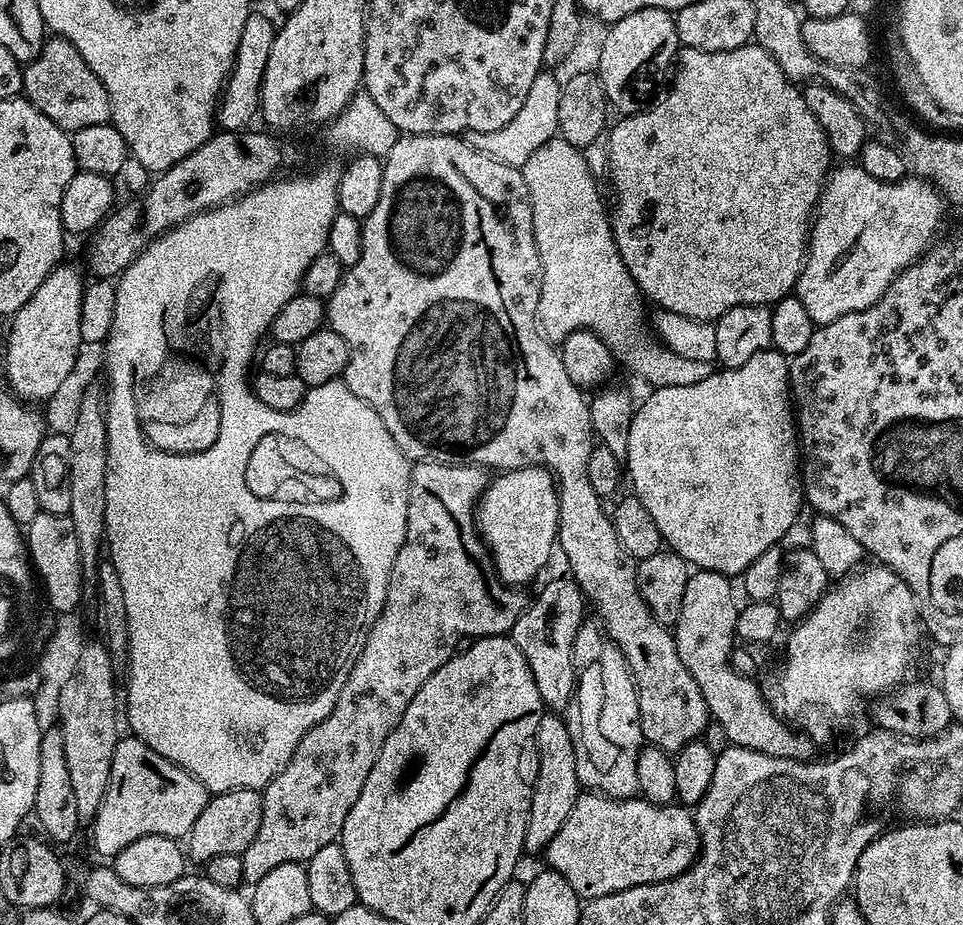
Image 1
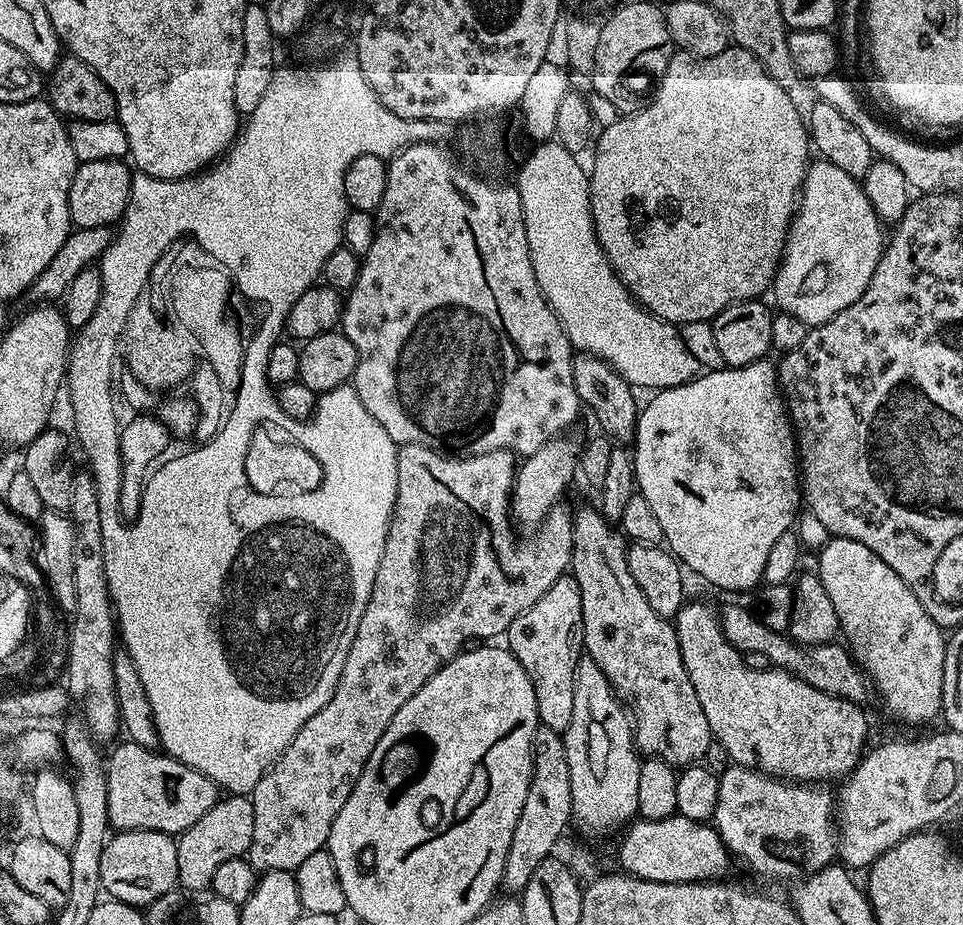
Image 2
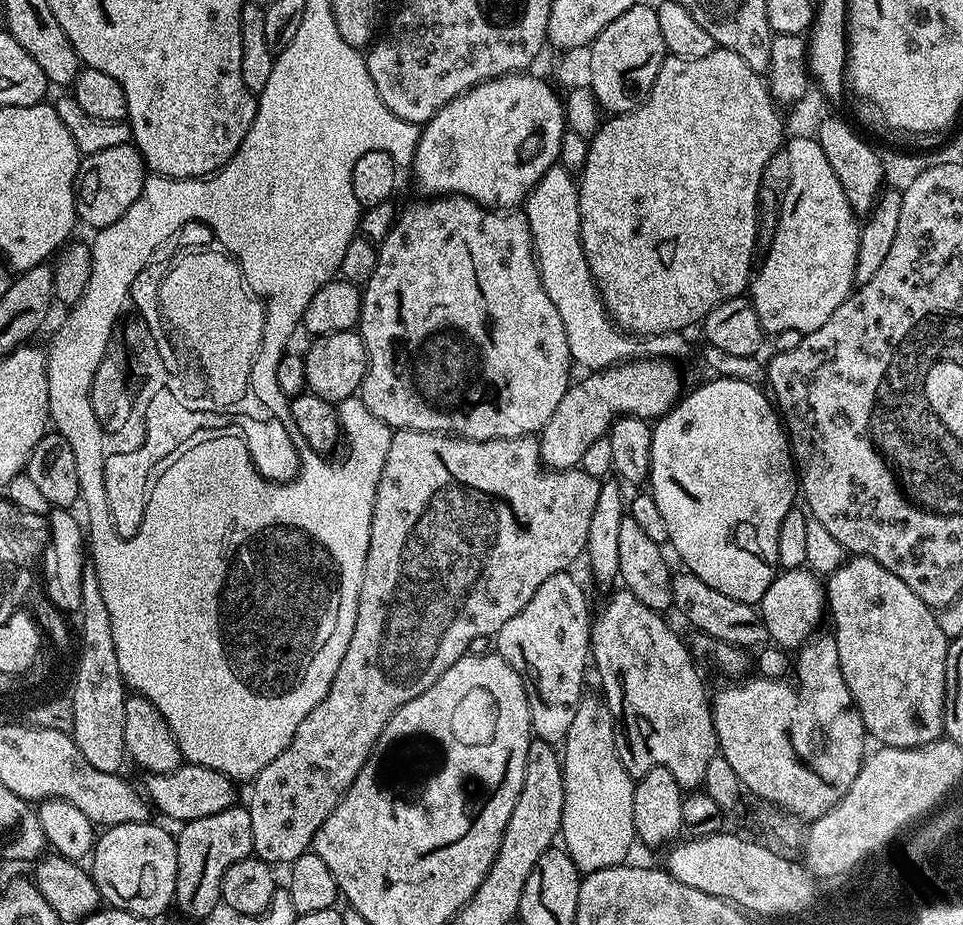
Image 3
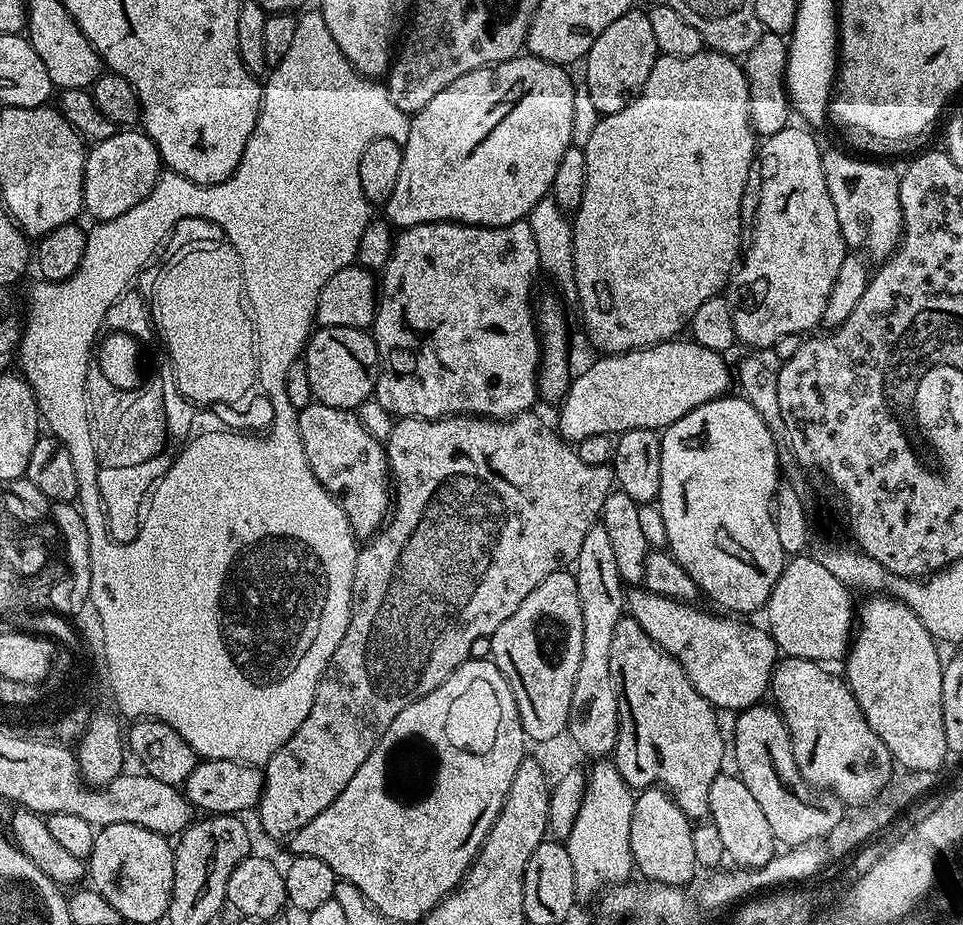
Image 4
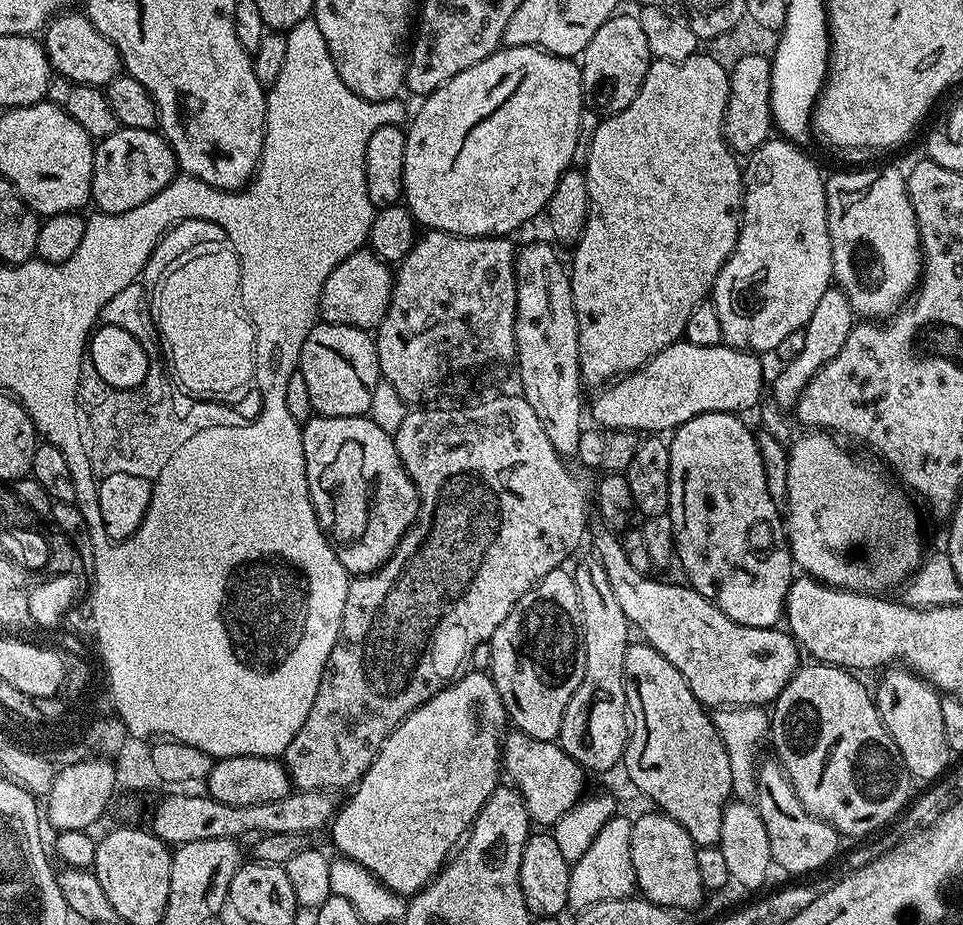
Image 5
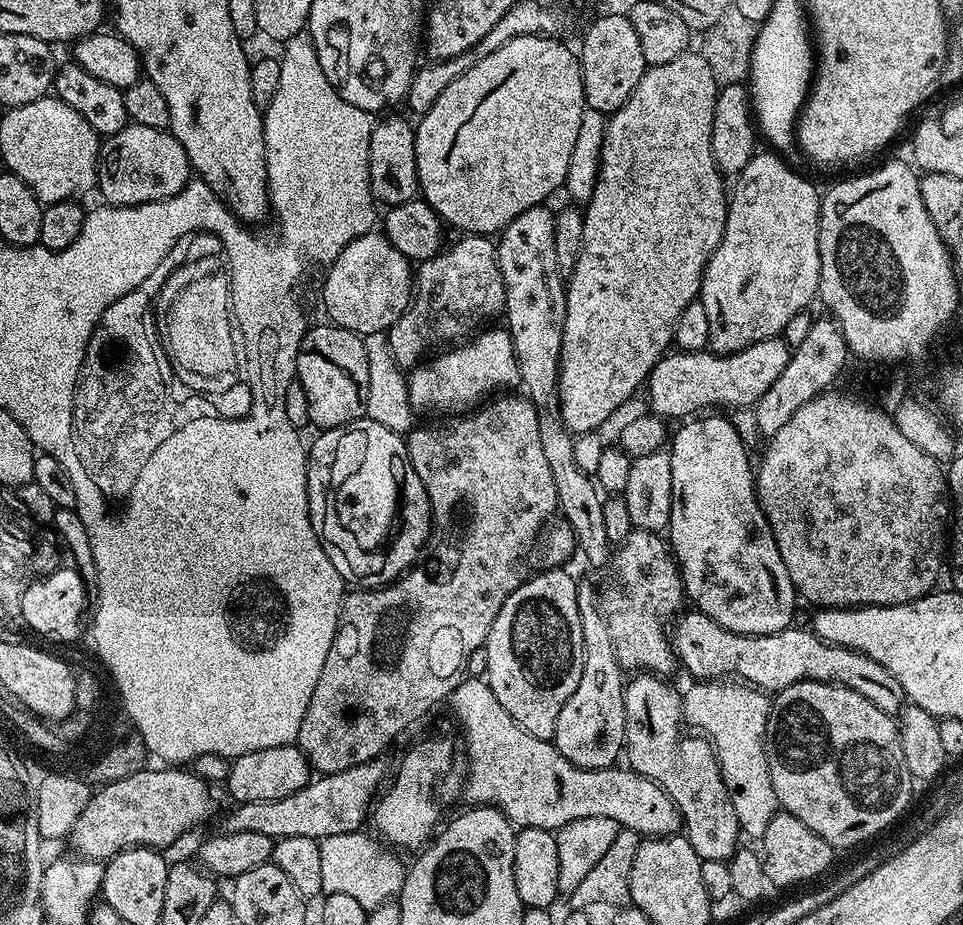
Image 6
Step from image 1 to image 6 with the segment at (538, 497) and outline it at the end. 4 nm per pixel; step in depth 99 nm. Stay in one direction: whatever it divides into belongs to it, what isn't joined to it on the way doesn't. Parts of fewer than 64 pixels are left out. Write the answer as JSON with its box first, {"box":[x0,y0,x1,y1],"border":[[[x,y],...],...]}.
{"box":[646,338,790,418],"border":[[[773,338],[770,340],[759,340],[757,344],[752,344],[746,350],[742,350],[741,352],[734,352],[731,354],[717,354],[711,350],[705,350],[702,352],[681,352],[679,350],[673,351],[671,354],[665,355],[663,360],[657,362],[654,366],[654,370],[648,376],[646,381],[646,392],[648,388],[648,404],[653,413],[661,418],[673,418],[672,416],[684,416],[680,418],[688,418],[693,415],[692,412],[695,408],[704,408],[700,410],[708,410],[711,404],[729,404],[729,409],[735,410],[737,408],[751,408],[760,399],[762,398],[762,394],[766,394],[766,390],[770,390],[770,386],[774,386],[775,380],[778,378],[778,374],[782,374],[782,370],[786,370],[786,362],[788,361],[790,355],[790,349],[787,344],[784,343],[783,339]]]}

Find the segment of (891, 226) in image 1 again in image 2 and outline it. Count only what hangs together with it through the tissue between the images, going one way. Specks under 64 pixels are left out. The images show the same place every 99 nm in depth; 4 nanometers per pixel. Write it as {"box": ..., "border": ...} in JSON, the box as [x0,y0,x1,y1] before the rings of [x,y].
{"box":[770,159,886,326],"border":[[[813,159],[808,165],[808,173],[804,175],[802,203],[788,226],[788,240],[784,243],[780,268],[770,289],[771,295],[776,295],[775,307],[809,326],[833,320],[839,312],[846,310],[846,306],[858,302],[866,286],[870,286],[870,278],[884,256],[886,232],[884,236],[883,230],[876,208],[870,198],[866,198],[863,183],[857,177],[846,174],[846,170],[838,170],[838,166],[826,159]]]}

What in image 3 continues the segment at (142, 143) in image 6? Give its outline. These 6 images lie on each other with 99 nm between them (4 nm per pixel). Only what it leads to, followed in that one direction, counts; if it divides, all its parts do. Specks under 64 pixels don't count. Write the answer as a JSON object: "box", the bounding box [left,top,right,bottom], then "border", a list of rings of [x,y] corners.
{"box":[76,143,146,230],"border":[[[135,143],[110,146],[110,150],[98,150],[98,154],[83,157],[76,175],[76,215],[79,223],[99,230],[110,226],[110,222],[118,222],[118,218],[122,218],[122,214],[126,214],[126,210],[130,210],[144,192],[145,179],[146,165]]]}

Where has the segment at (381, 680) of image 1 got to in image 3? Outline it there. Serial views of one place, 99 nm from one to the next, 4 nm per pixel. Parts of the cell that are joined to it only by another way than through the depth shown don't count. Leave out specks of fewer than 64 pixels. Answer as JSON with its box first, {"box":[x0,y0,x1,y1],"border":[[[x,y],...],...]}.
{"box":[246,428,601,866],"border":[[[409,428],[393,431],[392,437],[390,438],[390,450],[386,454],[386,466],[382,466],[382,474],[376,487],[376,497],[374,498],[374,506],[372,507],[372,525],[370,526],[370,546],[366,554],[366,570],[362,578],[362,590],[358,594],[358,614],[354,622],[354,634],[350,634],[350,646],[346,646],[346,655],[343,656],[342,662],[338,665],[338,674],[334,674],[334,682],[330,682],[330,690],[326,694],[326,698],[322,698],[322,702],[318,702],[318,706],[314,706],[314,710],[310,710],[310,714],[306,714],[306,718],[302,718],[302,722],[298,725],[298,730],[294,730],[294,738],[290,738],[290,746],[286,746],[286,750],[282,750],[282,754],[278,754],[278,758],[274,758],[274,762],[270,762],[270,766],[266,766],[266,770],[259,772],[250,784],[250,787],[252,787],[252,797],[246,801],[246,807],[250,814],[252,851],[257,860],[265,860],[266,863],[273,866],[279,866],[279,864],[288,866],[291,865],[293,860],[298,859],[302,853],[309,851],[312,847],[312,839],[318,830],[318,826],[322,826],[322,822],[326,822],[326,818],[332,813],[334,806],[338,806],[340,799],[350,790],[354,778],[358,778],[362,766],[366,766],[366,762],[370,758],[370,754],[374,750],[374,746],[378,742],[382,730],[386,730],[390,718],[394,718],[394,714],[398,714],[398,710],[402,706],[406,706],[406,702],[410,702],[414,698],[418,698],[418,694],[430,690],[430,686],[434,686],[434,682],[438,682],[438,678],[442,678],[442,674],[446,674],[446,670],[450,670],[450,666],[454,666],[454,662],[458,662],[465,656],[468,651],[469,642],[482,635],[495,637],[496,633],[502,630],[502,626],[506,626],[506,622],[510,622],[510,618],[514,618],[514,614],[518,614],[518,610],[522,610],[522,606],[526,606],[526,602],[530,602],[530,598],[534,598],[534,590],[538,590],[538,586],[542,586],[542,582],[546,582],[546,578],[554,578],[554,574],[569,571],[573,567],[571,564],[579,556],[581,559],[585,555],[588,546],[588,535],[590,534],[590,517],[593,516],[594,505],[598,502],[598,490],[600,486],[601,481],[597,477],[586,474],[584,469],[579,466],[559,470],[545,468],[543,460],[540,459],[540,441],[535,435],[519,436],[518,438],[510,438],[509,440],[466,440],[451,434],[419,432],[418,430],[410,430]]]}

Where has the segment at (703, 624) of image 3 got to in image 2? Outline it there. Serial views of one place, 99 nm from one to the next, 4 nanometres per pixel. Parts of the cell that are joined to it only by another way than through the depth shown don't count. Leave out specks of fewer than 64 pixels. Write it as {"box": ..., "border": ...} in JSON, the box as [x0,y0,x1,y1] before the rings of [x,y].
{"box":[719,604,870,705],"border":[[[728,604],[719,609],[720,625],[726,638],[736,647],[737,652],[743,654],[766,654],[772,668],[783,668],[791,672],[799,680],[805,680],[810,686],[822,690],[831,696],[841,696],[855,704],[867,705],[868,692],[870,696],[870,681],[864,670],[856,663],[851,651],[843,643],[829,642],[814,644],[808,647],[801,646],[784,632],[770,630],[760,621],[759,615],[740,604]]]}

